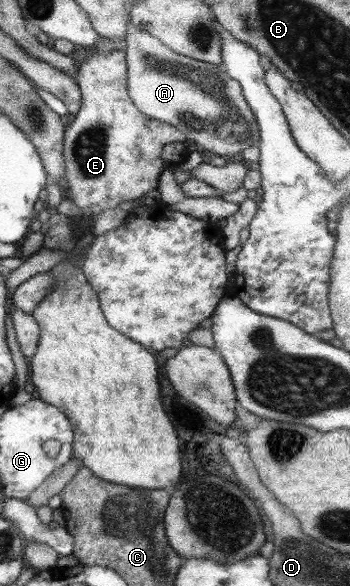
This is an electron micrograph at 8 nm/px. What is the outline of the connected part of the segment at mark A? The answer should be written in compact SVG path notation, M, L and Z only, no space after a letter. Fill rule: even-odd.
M129 16L129 20L127 20L127 24L126 24L126 33L124 36L124 41L125 41L125 60L126 60L126 83L127 83L127 92L129 95L129 98L132 100L132 103L137 107L137 110L140 110L143 114L146 114L147 117L149 117L150 119L155 119L164 123L167 123L168 125L173 126L173 128L175 128L178 132L181 132L181 134L183 134L183 136L185 136L185 138L189 141L193 141L195 145L198 146L199 150L205 155L209 155L209 154L217 154L217 156L222 156L226 159L230 159L231 156L233 156L233 154L237 154L237 153L241 153L241 150L245 150L245 148L249 148L249 146L255 146L257 147L259 144L259 134L257 134L257 130L258 130L258 124L257 121L255 120L254 114L251 112L251 109L248 107L248 104L245 102L245 99L243 98L242 92L241 92L241 87L239 86L239 83L235 82L234 80L231 80L231 78L229 78L227 76L227 73L224 71L223 66L222 65L218 65L215 66L214 64L209 64L207 62L201 62L189 57L185 57L185 56L181 56L180 54L177 54L176 52L173 52L170 48L167 48L167 46L165 46L162 42L159 42L159 40L157 40L157 38L152 37L150 34L147 34L146 32L143 32L142 30L139 30L133 23L130 22L130 16Z

